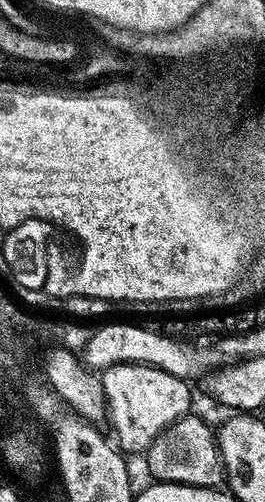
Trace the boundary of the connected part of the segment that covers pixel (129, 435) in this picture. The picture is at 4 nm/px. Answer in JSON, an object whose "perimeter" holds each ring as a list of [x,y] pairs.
{"perimeter":[[[111,365],[109,369],[103,370],[102,380],[107,404],[106,421],[108,425],[112,424],[111,436],[125,454],[147,454],[150,443],[154,443],[154,439],[162,430],[173,425],[179,417],[189,416],[193,412],[192,393],[188,390],[189,382],[161,369],[155,369],[152,365]]]}

